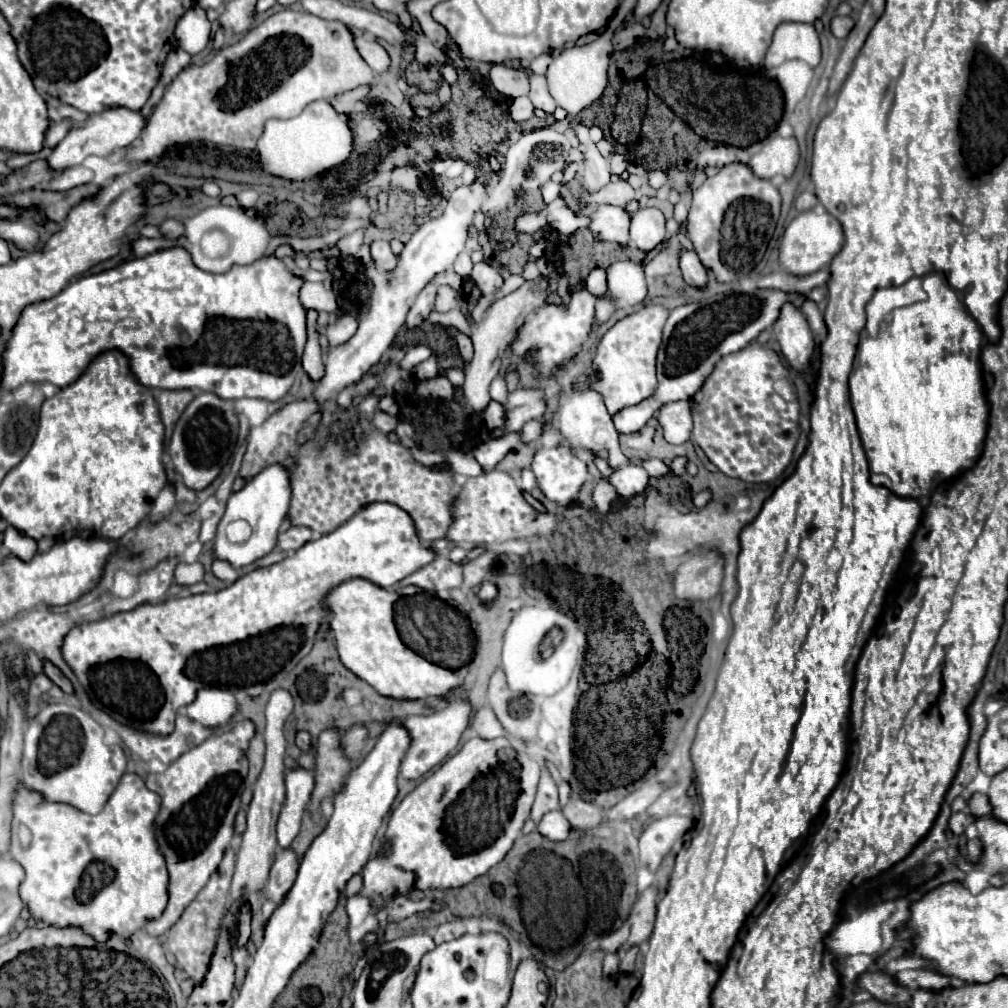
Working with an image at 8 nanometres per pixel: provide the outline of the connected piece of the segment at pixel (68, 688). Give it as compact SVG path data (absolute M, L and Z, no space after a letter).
M45 660L45 664L43 664L43 674L47 674L63 692L67 692L67 694L73 694L73 686L71 686L71 682L51 664L51 662L47 662Z

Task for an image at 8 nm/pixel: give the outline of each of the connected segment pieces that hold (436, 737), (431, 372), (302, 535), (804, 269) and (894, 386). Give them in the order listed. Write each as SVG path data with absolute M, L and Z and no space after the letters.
M467 698L463 700L453 700L449 702L443 710L437 710L427 716L407 716L403 718L403 724L407 726L411 734L411 746L405 754L405 760L401 762L401 778L419 778L425 772L429 772L433 766L437 766L455 746L459 744L463 732L469 726L473 706Z
M431 356L429 360L417 364L411 372L413 372L413 376L417 380L431 380L431 378L437 378L439 376L439 366L437 366L437 360Z
M291 526L285 534L279 534L279 546L285 552L295 552L299 550L305 542L309 542L313 538L313 530L305 528L305 526Z
M807 210L801 212L793 222L785 228L781 246L779 246L779 266L791 276L809 276L831 264L835 254L843 246L843 228L839 220L835 220L829 212L823 210Z
M933 272L923 276L923 290L929 298L893 310L891 320L881 324L875 338L871 338L867 330L861 332L853 372L849 376L851 406L871 472L889 476L889 490L901 498L913 500L927 496L939 484L963 474L975 464L983 450L989 416L981 378L983 330L941 274Z

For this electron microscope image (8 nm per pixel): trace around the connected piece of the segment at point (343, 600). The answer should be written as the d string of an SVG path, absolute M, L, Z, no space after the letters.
M351 578L351 580L345 580L339 586L335 586L323 598L323 606L333 616L329 628L335 634L335 646L337 646L339 658L355 676L359 676L361 680L371 684L383 696L391 696L391 698L399 698L399 700L421 700L421 698L431 698L431 696L445 696L455 686L459 686L463 682L463 678L457 672L451 672L449 668L441 668L437 664L423 660L423 656L415 654L401 642L395 622L393 622L393 604L397 602L399 596L401 596L401 590L399 592L385 590L365 578Z

